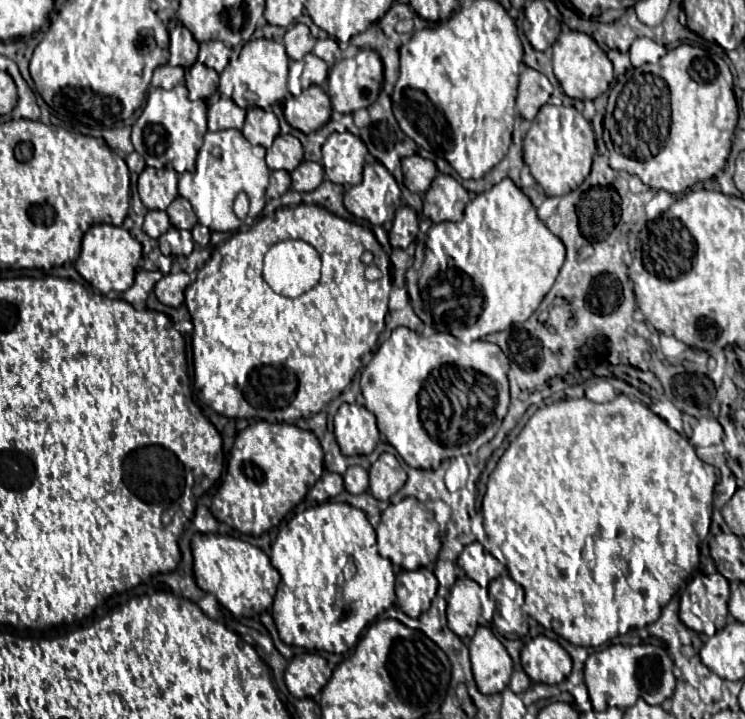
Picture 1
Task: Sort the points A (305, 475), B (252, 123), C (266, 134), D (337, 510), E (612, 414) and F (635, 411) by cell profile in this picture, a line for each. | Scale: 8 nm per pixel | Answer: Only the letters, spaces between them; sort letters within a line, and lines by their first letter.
A
B C
D
E F

